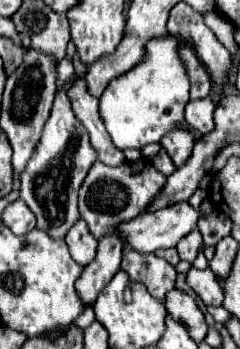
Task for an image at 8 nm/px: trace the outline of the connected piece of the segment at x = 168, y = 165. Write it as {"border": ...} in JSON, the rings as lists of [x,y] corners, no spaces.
{"border":[[[160,150],[160,154],[156,158],[152,158],[152,164],[154,164],[156,170],[160,170],[166,176],[170,176],[176,170],[176,166],[174,166],[172,158],[166,154],[166,150]]]}

